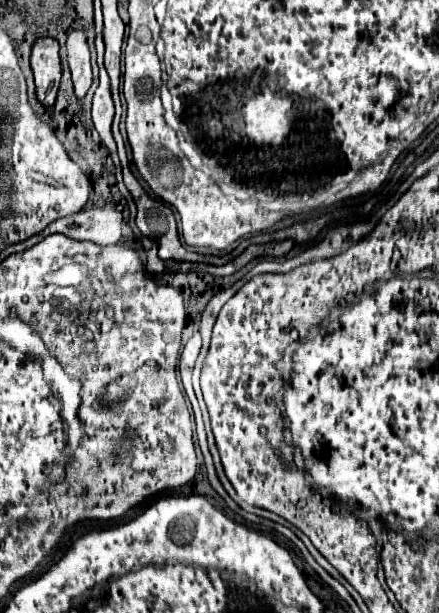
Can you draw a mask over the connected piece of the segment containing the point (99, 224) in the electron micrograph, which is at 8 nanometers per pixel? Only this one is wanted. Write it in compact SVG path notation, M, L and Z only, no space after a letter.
M84 208L72 216L54 220L40 234L36 234L36 244L54 234L62 232L66 236L74 236L76 240L88 240L100 246L116 244L120 240L122 230L122 214L116 208Z

